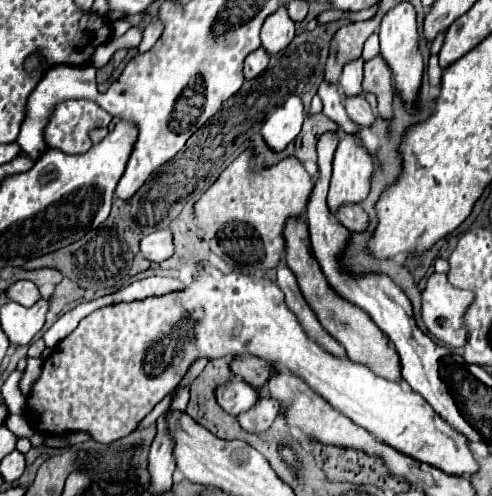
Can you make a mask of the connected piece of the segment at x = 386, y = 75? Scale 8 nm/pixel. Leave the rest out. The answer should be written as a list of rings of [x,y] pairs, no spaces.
[[[377,55],[375,59],[365,63],[365,79],[363,79],[363,89],[367,93],[377,95],[377,109],[379,109],[379,117],[385,121],[393,119],[393,85],[391,85],[391,71],[387,69],[387,65],[381,61],[381,57]]]

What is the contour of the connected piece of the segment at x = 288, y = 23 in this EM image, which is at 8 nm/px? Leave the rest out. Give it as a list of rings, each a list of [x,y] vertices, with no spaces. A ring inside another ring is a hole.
[[[285,7],[269,15],[269,19],[265,19],[261,29],[261,45],[267,51],[267,55],[283,51],[293,41],[293,37],[295,37],[295,23],[289,19]]]

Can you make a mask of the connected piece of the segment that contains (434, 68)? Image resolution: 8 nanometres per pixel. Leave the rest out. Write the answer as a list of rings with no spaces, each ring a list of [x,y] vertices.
[[[431,55],[427,65],[427,73],[429,76],[429,82],[432,86],[440,85],[442,72],[443,70],[441,69],[438,62],[438,56]]]

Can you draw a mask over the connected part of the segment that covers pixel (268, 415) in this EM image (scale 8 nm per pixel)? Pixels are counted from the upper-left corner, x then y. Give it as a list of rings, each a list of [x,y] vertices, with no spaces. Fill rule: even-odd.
[[[259,387],[257,391],[261,391],[261,397],[263,397],[261,403],[257,403],[257,407],[253,407],[253,411],[245,411],[245,415],[237,417],[241,427],[247,431],[253,431],[253,433],[261,433],[261,431],[269,429],[279,411],[277,399],[271,399],[271,395],[265,393],[265,387]]]

